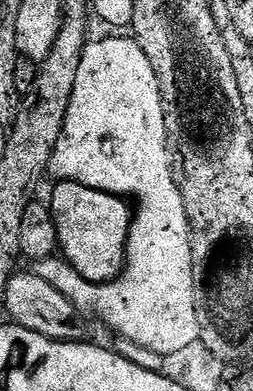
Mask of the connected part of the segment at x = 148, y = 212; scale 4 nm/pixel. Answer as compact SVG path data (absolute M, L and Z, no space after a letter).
M112 37L116 38L89 41L82 52L74 96L66 112L62 136L51 157L49 175L57 181L76 182L106 191L107 194L119 194L125 200L136 198L134 228L128 237L126 272L112 282L94 283L79 276L72 265L53 256L33 263L32 273L62 292L62 296L73 302L81 314L101 318L113 330L113 335L130 340L155 354L169 354L200 341L192 267L192 229L182 204L180 189L176 187L176 177L172 174L164 101L154 68L150 68L146 52L142 52L140 45L131 37Z

